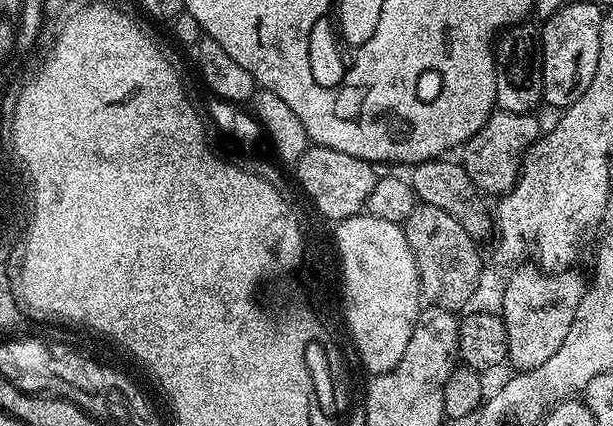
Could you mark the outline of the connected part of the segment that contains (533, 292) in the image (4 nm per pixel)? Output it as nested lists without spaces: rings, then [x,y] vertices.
[[[515,265],[509,271],[501,311],[508,332],[506,357],[518,372],[540,367],[560,348],[588,285],[587,279],[582,279],[574,268],[547,272],[537,265],[526,265]]]

